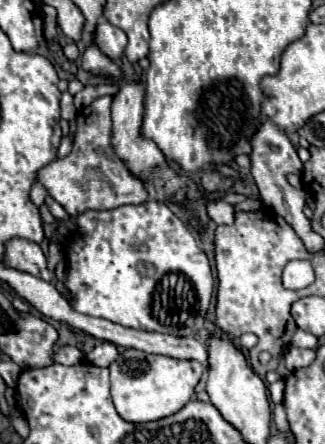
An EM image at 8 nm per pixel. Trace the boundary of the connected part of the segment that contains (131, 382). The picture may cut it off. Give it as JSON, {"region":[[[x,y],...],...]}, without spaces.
{"region":[[[122,350],[110,364],[112,400],[118,414],[128,422],[150,422],[178,412],[194,394],[204,366],[196,360],[178,360],[162,354],[146,354],[140,350]]]}

